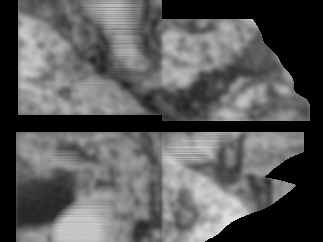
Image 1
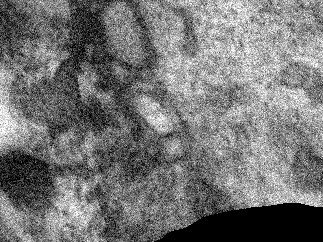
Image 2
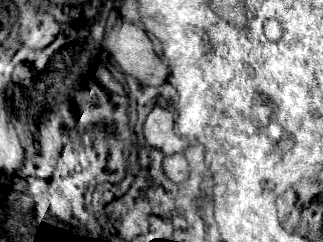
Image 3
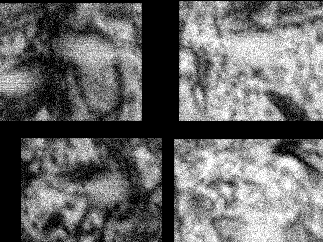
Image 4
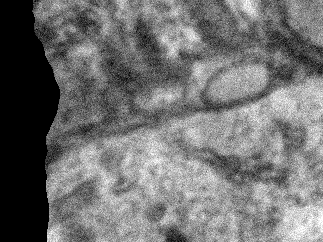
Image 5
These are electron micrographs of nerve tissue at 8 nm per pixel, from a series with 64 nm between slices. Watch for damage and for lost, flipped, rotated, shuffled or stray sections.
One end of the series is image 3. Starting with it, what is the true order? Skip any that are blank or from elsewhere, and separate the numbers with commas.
3, 2, 4, 5, 1

